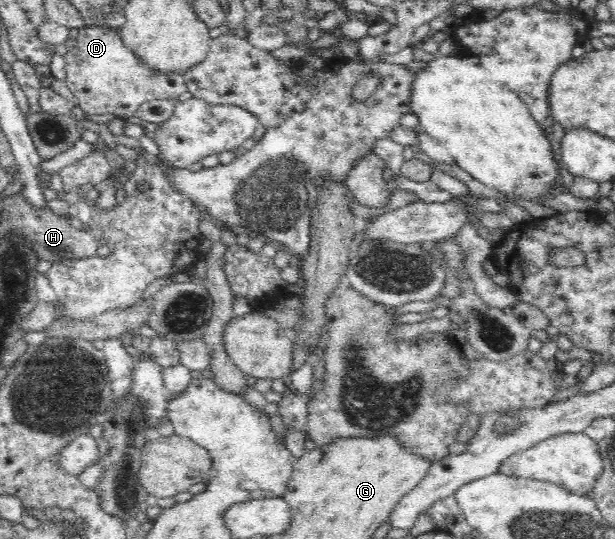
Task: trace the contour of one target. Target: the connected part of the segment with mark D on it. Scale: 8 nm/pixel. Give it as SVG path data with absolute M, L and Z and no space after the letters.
M85 25L79 29L75 38L76 43L64 55L65 81L86 115L114 114L126 119L134 116L136 110L146 101L175 101L187 91L184 76L171 73L159 75L143 67L137 57L124 47L119 28Z

